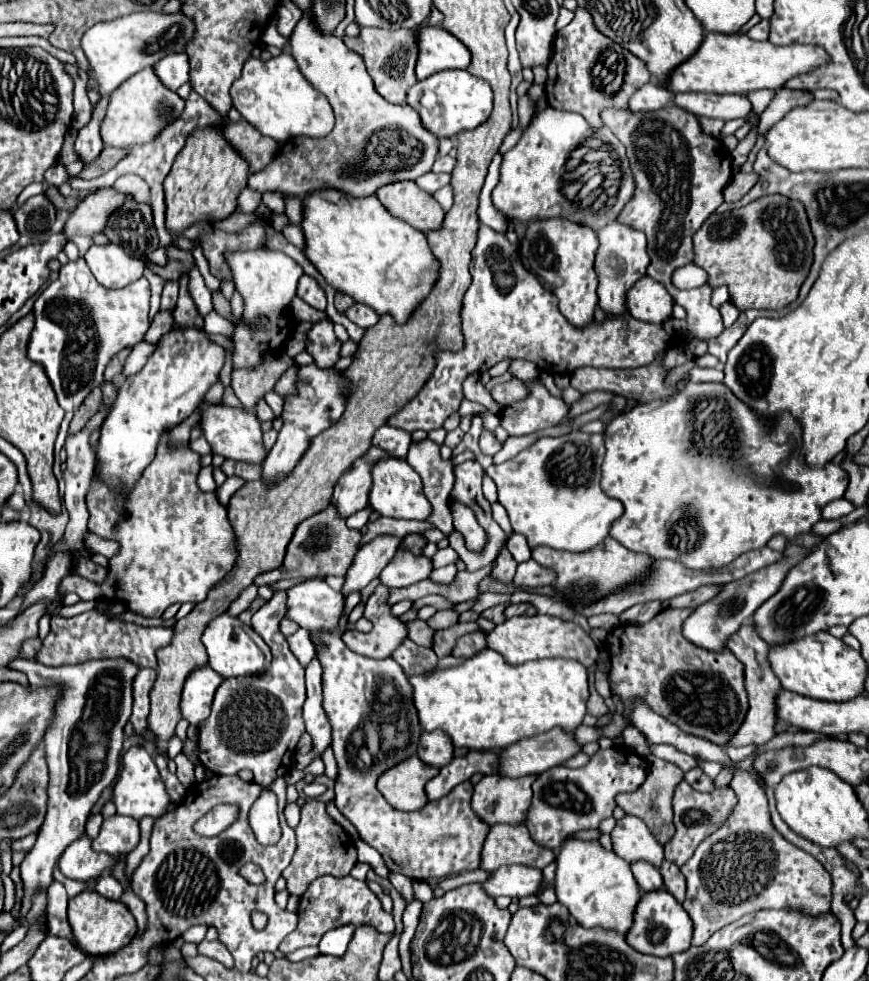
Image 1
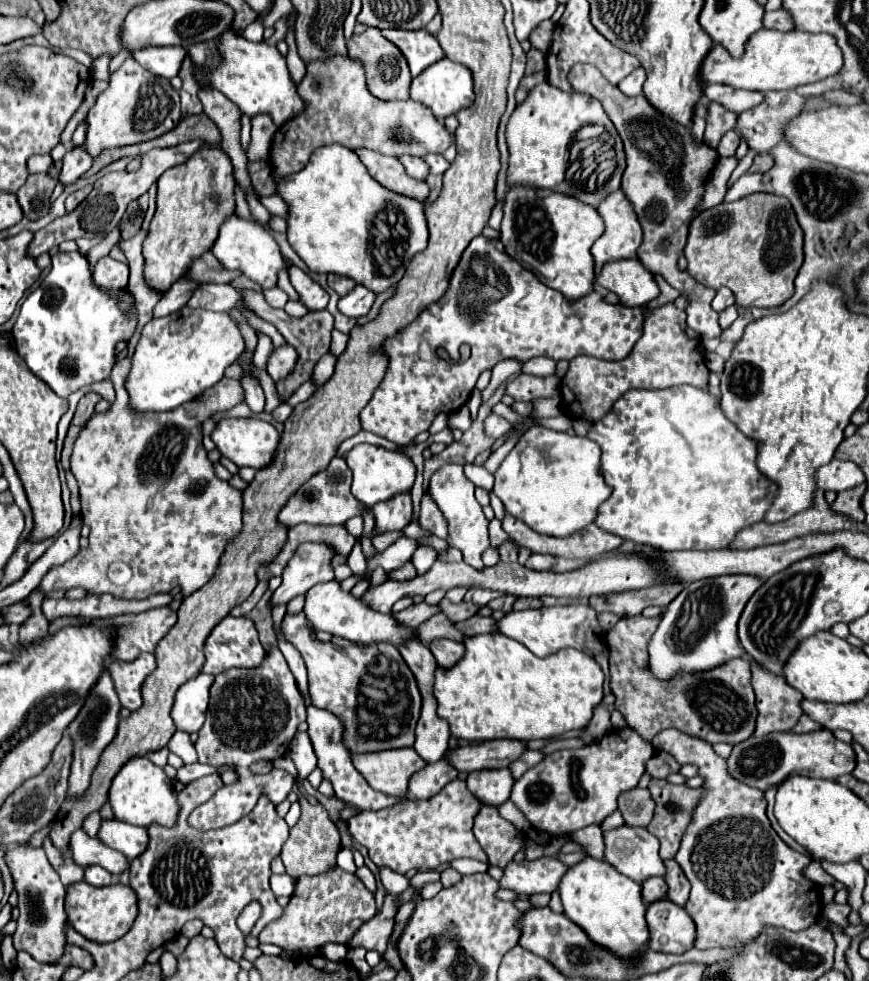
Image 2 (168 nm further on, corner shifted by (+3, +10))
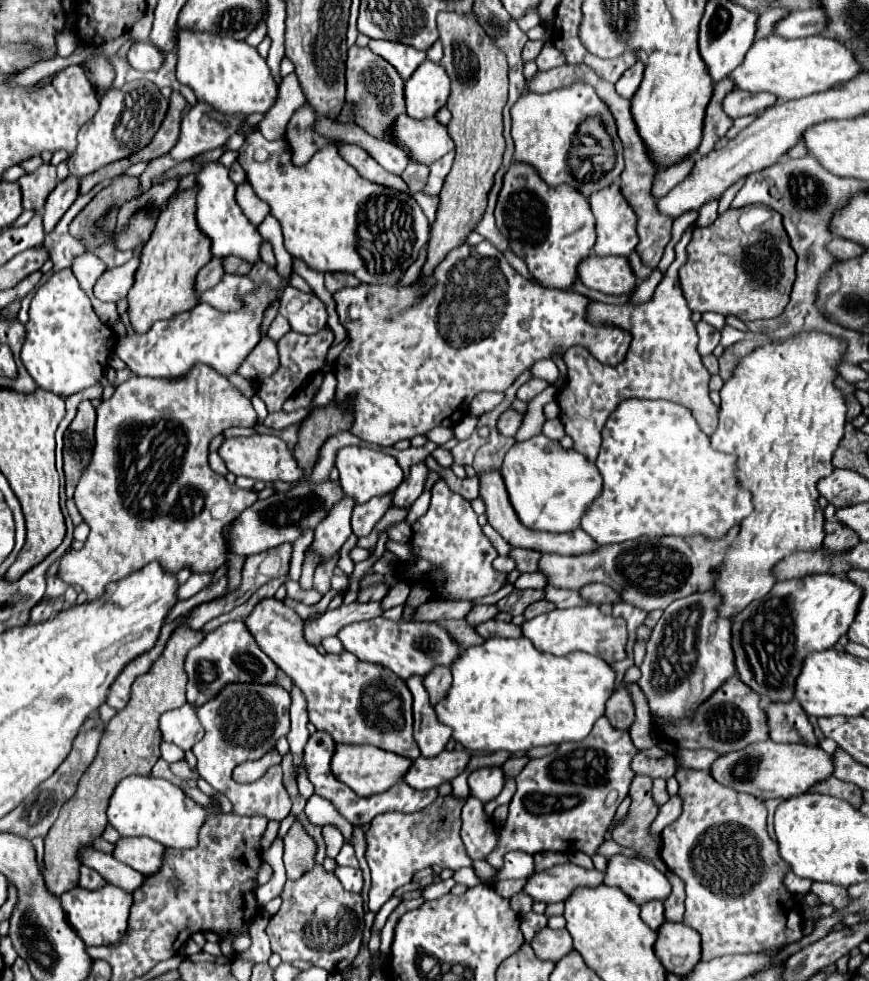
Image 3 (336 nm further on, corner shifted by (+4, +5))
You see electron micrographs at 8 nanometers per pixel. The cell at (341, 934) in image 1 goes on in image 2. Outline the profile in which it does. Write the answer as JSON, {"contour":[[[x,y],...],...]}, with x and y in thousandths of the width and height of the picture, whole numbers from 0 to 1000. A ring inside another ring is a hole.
{"contour":[[[376,962],[376,964],[369,966],[369,972],[372,972],[374,977],[379,977],[379,979],[397,979],[399,970],[402,970],[402,968],[399,968],[397,962]]]}

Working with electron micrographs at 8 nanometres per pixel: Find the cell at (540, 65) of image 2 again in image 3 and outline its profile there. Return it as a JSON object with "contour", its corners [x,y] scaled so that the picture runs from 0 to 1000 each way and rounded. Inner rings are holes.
{"contour":[[[621,40],[621,42],[610,42],[610,44],[603,48],[603,62],[617,60],[617,56],[621,54],[621,50],[624,50],[626,46],[628,46],[626,40]]]}

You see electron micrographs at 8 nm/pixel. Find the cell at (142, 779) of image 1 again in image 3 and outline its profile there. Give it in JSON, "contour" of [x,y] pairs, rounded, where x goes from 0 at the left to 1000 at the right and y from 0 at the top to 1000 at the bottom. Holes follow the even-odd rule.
{"contour":[[[150,790],[136,798],[127,812],[124,837],[140,853],[170,853],[196,865],[221,865],[228,861],[228,847],[237,837],[237,825],[193,794]]]}

